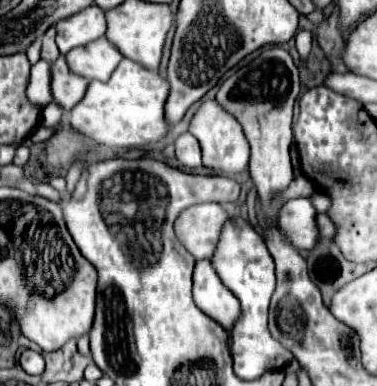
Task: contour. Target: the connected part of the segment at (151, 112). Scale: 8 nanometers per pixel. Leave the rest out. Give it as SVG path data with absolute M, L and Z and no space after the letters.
M124 58L108 82L90 82L86 96L70 110L70 126L108 148L144 148L158 144L170 130L164 116L168 90L168 80L156 70Z

